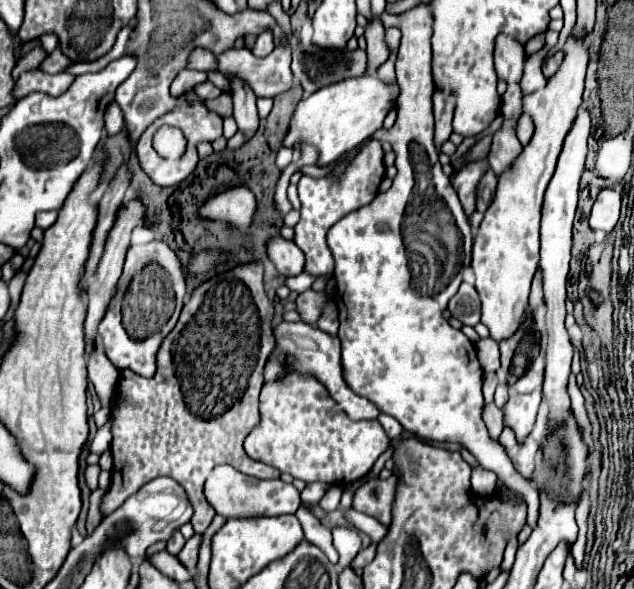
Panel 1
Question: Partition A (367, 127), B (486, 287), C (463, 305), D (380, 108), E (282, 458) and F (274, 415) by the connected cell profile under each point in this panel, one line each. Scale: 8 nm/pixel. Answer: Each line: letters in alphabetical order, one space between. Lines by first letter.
A D
B
C
E F

